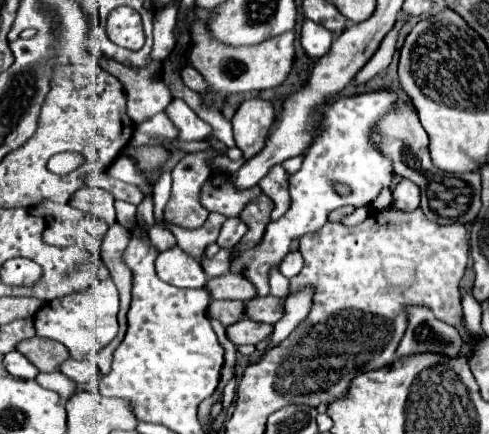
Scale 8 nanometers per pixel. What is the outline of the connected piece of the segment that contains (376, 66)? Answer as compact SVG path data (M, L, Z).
M398 22L398 24L386 34L386 38L382 40L378 52L376 52L376 54L370 58L370 62L356 74L354 84L364 84L366 80L374 78L378 72L382 72L382 70L390 64L390 60L392 60L392 56L394 56L394 50L396 50L396 38L398 38L398 30L400 30L400 28L402 28L402 22Z

